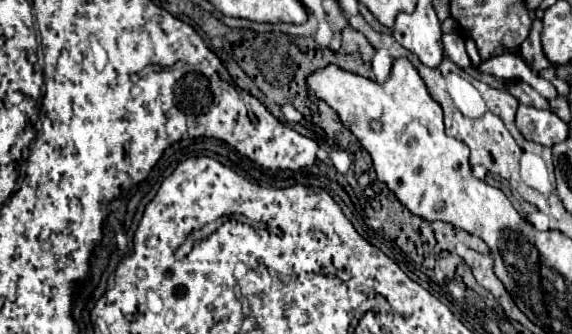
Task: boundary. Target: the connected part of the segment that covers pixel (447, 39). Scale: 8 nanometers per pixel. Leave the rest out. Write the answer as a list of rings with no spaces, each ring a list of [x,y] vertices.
[[[443,34],[441,41],[445,54],[447,54],[457,66],[461,66],[463,70],[473,68],[473,62],[471,62],[471,58],[469,58],[467,52],[465,52],[465,44],[463,44],[463,38],[461,38],[461,36],[457,36],[457,34]]]

